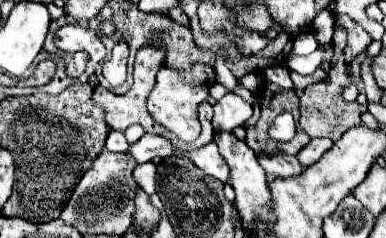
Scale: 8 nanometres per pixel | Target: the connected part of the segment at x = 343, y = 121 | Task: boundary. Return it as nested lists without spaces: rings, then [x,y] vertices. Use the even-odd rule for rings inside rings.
[[[334,27],[334,49],[336,49],[336,57],[338,57],[338,63],[330,69],[330,77],[328,81],[320,81],[316,85],[310,85],[304,89],[302,97],[300,97],[300,127],[310,135],[310,137],[328,137],[332,141],[338,141],[350,127],[356,127],[360,125],[360,115],[364,111],[362,105],[358,103],[346,103],[342,99],[342,89],[350,83],[357,84],[357,81],[361,79],[361,66],[359,66],[360,74],[358,78],[354,79],[352,75],[346,75],[346,63],[342,61],[342,49],[346,45],[346,33],[344,29],[336,29]]]

